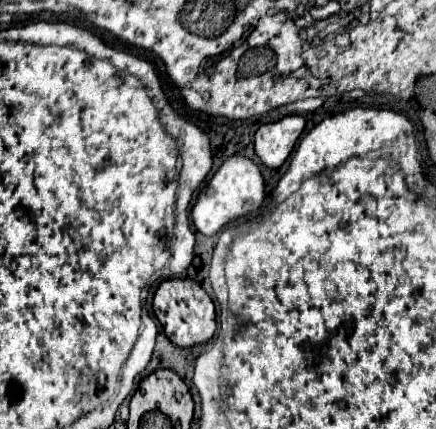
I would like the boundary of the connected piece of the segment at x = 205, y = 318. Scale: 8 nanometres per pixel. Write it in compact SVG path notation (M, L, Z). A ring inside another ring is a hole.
M166 280L158 286L154 296L154 314L160 320L166 338L180 346L192 348L198 344L206 344L216 332L216 308L204 288L194 280Z

